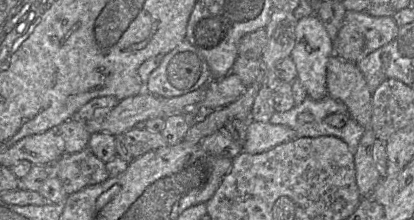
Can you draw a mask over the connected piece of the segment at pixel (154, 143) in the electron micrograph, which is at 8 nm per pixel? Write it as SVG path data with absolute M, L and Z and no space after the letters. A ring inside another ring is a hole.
M135 127L115 136L116 155L128 164L134 159L168 145L161 132L153 133Z

